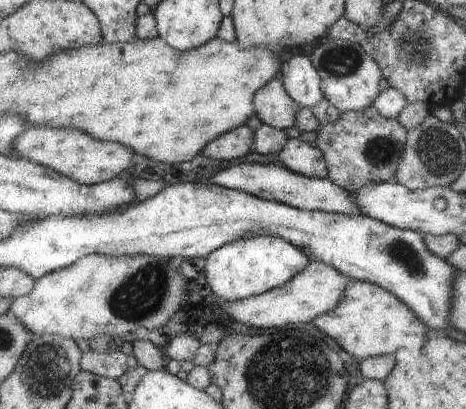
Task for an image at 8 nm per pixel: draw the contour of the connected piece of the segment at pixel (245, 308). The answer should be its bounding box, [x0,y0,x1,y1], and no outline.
[218,261,351,328]

